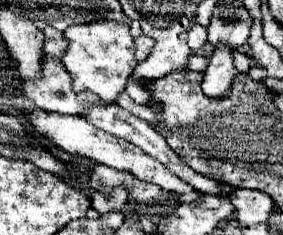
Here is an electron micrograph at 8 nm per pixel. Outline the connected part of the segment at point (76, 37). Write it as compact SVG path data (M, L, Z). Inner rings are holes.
M96 20L88 24L76 24L66 28L64 38L68 40L68 48L62 56L62 64L72 78L72 90L82 92L90 90L98 94L104 102L112 104L116 100L116 92L120 94L126 86L126 80L134 72L138 64L134 58L134 40L130 36L130 28L124 22L114 20ZM116 34L122 34L116 40Z

